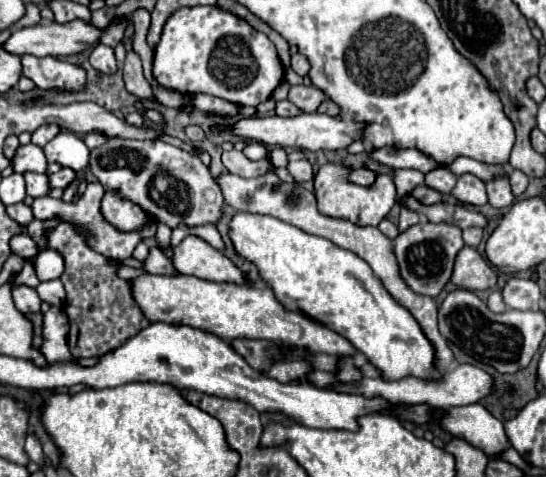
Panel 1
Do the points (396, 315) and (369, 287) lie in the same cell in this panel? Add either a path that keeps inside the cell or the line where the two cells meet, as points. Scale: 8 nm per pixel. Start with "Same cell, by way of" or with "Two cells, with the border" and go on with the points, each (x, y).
Same cell, by way of (376, 294)

